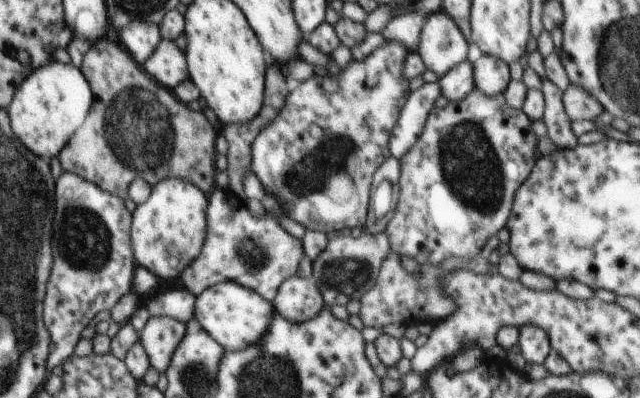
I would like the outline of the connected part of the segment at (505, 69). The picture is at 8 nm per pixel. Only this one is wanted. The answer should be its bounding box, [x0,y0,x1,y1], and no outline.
[474,54,511,95]

